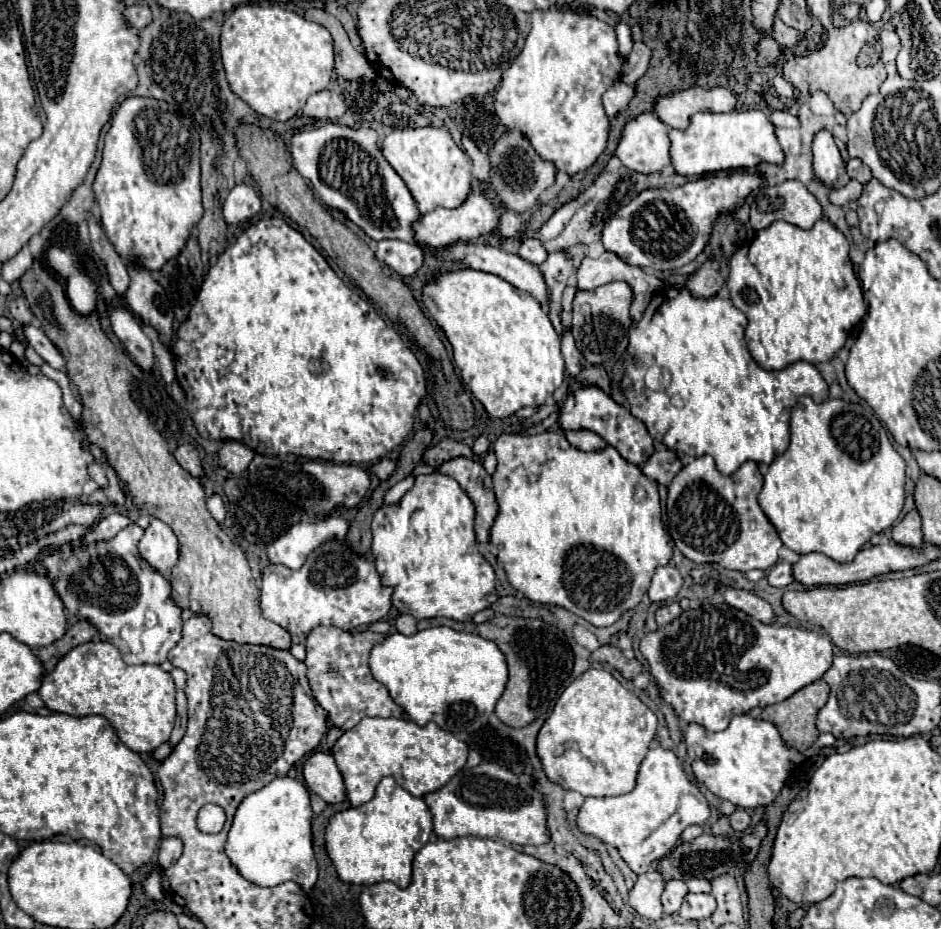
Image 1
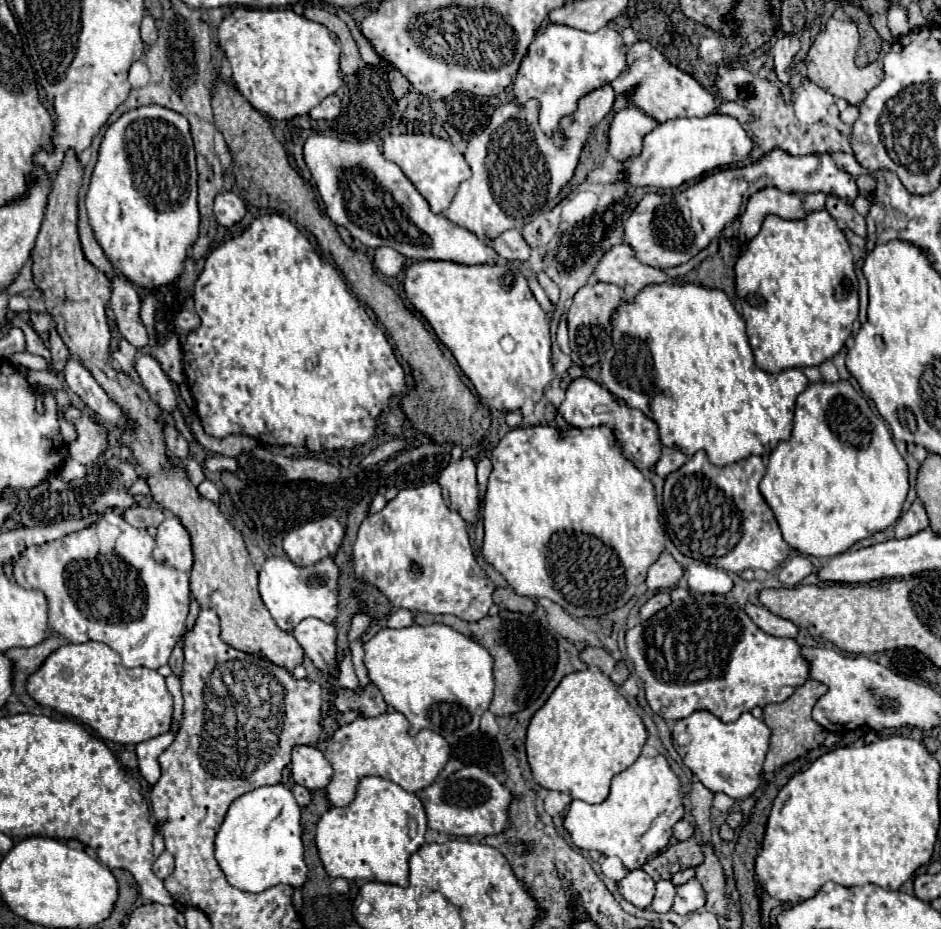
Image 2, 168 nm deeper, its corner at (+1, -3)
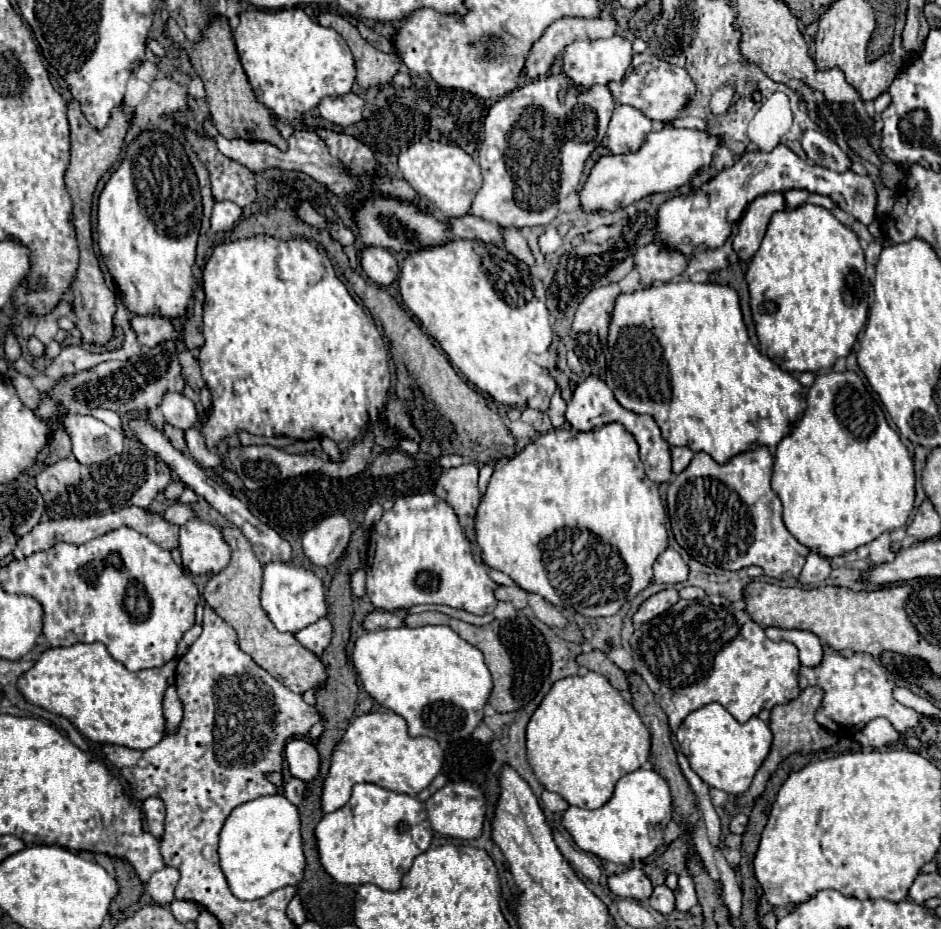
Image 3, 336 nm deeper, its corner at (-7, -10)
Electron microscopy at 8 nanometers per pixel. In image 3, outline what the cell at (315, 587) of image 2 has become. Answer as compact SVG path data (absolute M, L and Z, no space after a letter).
M270 562L264 566L262 608L266 610L272 624L280 632L292 632L292 634L330 614L330 604L326 600L326 588L322 580L312 570L286 562Z

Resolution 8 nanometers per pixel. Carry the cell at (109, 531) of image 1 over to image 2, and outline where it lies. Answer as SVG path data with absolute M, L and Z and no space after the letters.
M132 505L130 509L126 509L124 517L130 525L136 525L138 529L156 525L156 517L158 517L158 525L166 519L162 507L140 507L140 505Z

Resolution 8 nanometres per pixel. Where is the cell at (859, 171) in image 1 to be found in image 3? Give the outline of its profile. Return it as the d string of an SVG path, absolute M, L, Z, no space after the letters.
M816 130L804 132L802 148L808 154L808 160L812 160L818 166L830 168L834 172L846 172L852 166L852 160L838 148L838 144L832 142L822 132Z

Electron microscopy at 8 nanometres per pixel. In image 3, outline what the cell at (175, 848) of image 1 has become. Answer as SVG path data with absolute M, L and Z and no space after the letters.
M162 868L160 872L154 872L148 880L148 894L162 906L170 904L174 900L174 890L180 880L180 872L176 868Z

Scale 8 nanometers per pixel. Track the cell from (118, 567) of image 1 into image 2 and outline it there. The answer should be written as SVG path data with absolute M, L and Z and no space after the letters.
M108 511L104 519L108 529L98 523L70 533L64 539L28 547L14 563L14 581L24 589L40 589L48 601L48 625L68 643L84 643L88 639L112 647L124 667L158 669L168 663L174 645L186 633L186 615L190 605L190 579L174 567L154 559L156 541L146 529L132 527L124 517Z

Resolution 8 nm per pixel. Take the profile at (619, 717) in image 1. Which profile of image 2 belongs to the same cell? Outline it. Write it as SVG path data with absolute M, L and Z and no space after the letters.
M584 669L566 675L550 693L548 701L532 715L526 733L526 753L532 777L544 789L556 789L572 799L586 803L600 803L608 797L610 781L616 773L628 769L640 755L646 743L646 727L636 709L618 693L616 683L604 677L598 669Z

